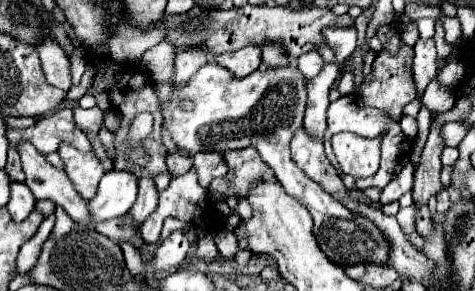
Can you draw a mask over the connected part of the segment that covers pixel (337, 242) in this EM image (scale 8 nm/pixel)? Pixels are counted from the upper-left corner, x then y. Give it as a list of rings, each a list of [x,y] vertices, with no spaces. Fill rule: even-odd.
[[[205,63],[183,89],[171,93],[171,99],[163,109],[163,117],[175,145],[189,153],[225,153],[229,149],[255,147],[261,159],[275,171],[275,177],[283,185],[285,193],[307,207],[313,217],[313,233],[319,247],[337,265],[347,267],[355,263],[387,263],[389,245],[381,231],[369,219],[351,213],[337,199],[327,195],[291,161],[289,143],[295,135],[295,129],[303,125],[307,107],[305,101],[305,77],[299,73],[297,65],[287,65],[287,69],[253,71],[251,75],[239,79],[217,63]],[[181,99],[195,101],[195,109],[181,111]]]

